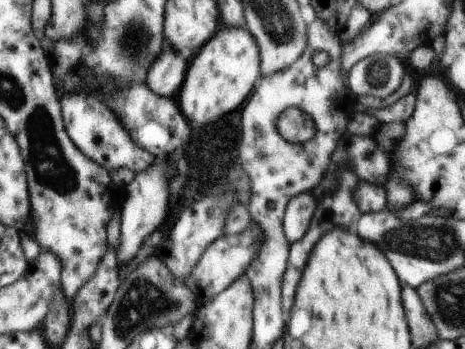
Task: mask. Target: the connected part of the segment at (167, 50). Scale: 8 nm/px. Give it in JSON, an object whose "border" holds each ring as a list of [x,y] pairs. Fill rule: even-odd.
{"border":[[[164,38],[164,50],[157,56],[149,68],[146,84],[161,97],[175,98],[181,83],[185,79],[188,63],[174,50],[167,38]]]}

